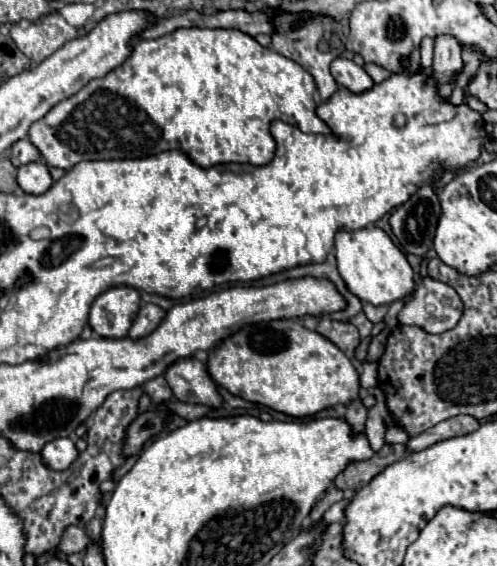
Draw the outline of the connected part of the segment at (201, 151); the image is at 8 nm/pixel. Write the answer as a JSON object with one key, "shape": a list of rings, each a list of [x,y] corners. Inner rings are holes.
{"shape":[[[191,27],[191,29],[177,29],[169,35],[163,35],[159,39],[139,39],[133,47],[133,53],[127,61],[123,61],[119,67],[115,67],[113,71],[109,71],[105,77],[99,79],[91,79],[79,93],[75,93],[69,99],[63,99],[61,103],[57,103],[43,119],[35,121],[29,129],[29,139],[31,143],[41,151],[41,157],[47,161],[49,167],[59,167],[59,169],[71,169],[73,165],[77,165],[79,161],[91,161],[91,159],[137,159],[137,157],[149,157],[149,155],[157,155],[161,151],[169,151],[169,149],[179,149],[185,151],[193,163],[197,163],[199,167],[213,167],[219,163],[253,163],[253,165],[267,165],[273,159],[275,153],[275,141],[269,133],[269,123],[275,119],[283,119],[289,125],[299,127],[305,133],[329,133],[329,127],[315,115],[315,81],[313,77],[295,61],[287,59],[285,55],[269,49],[269,47],[261,47],[255,37],[251,35],[243,35],[243,31],[231,31],[231,29],[199,29],[199,27]]]}

